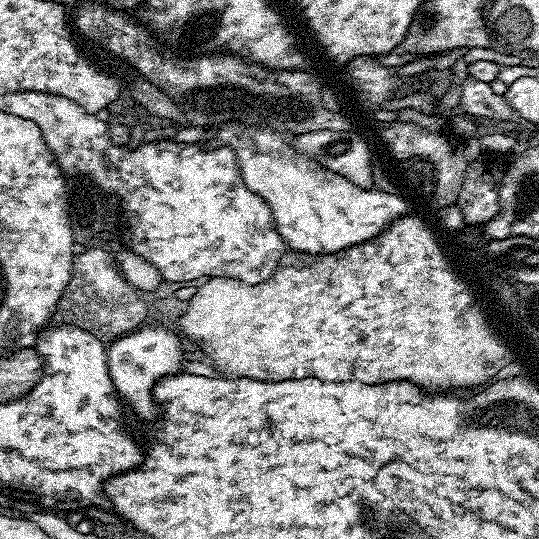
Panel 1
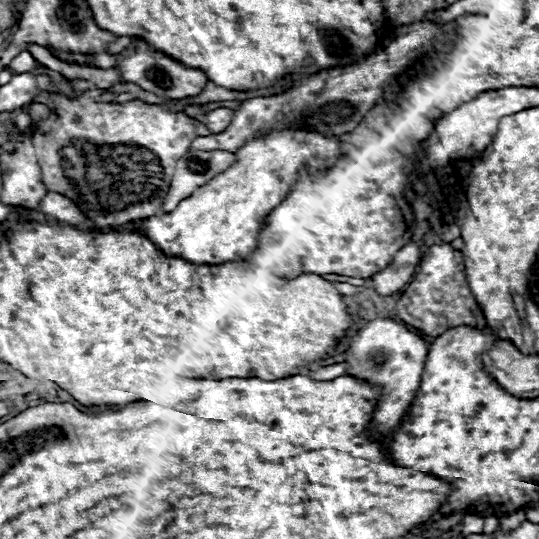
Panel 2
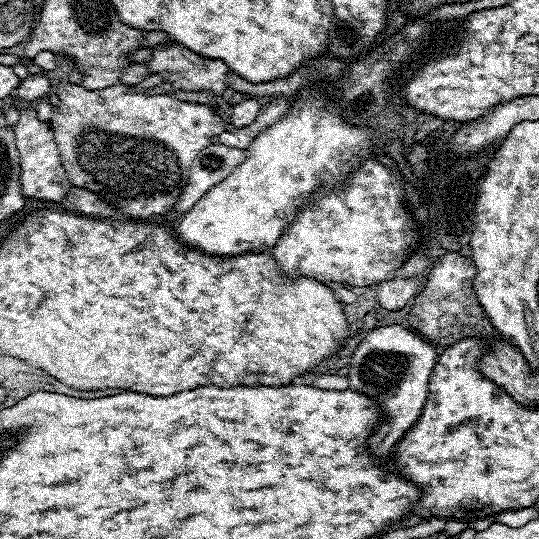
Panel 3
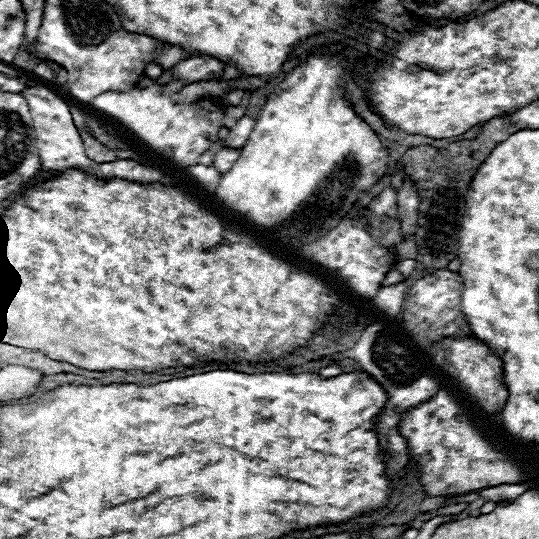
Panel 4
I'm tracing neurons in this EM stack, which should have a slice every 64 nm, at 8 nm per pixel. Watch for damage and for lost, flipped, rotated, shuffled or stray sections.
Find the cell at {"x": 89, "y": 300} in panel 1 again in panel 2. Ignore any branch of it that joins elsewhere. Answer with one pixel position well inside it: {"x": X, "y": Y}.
{"x": 440, "y": 299}

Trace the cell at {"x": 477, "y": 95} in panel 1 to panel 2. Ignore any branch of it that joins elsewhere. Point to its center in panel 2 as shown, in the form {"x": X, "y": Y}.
{"x": 20, "y": 93}

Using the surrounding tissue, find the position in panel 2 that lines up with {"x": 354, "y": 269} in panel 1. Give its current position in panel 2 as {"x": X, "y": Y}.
{"x": 179, "y": 284}

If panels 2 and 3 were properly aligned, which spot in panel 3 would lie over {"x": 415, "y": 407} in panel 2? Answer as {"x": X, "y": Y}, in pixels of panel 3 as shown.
{"x": 424, "y": 416}

